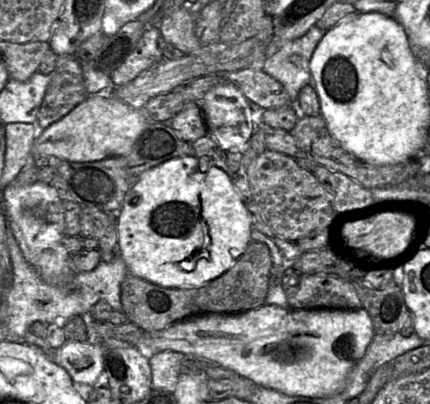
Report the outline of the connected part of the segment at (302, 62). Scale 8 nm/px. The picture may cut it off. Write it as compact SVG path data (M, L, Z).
M312 26L306 34L286 43L262 64L260 70L284 87L295 106L301 88L312 83L309 63L324 34L324 30Z

